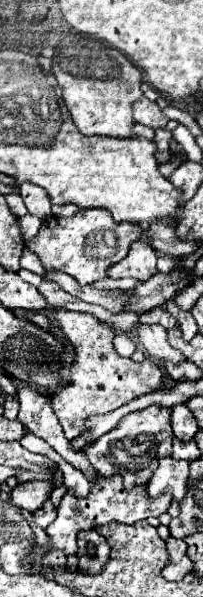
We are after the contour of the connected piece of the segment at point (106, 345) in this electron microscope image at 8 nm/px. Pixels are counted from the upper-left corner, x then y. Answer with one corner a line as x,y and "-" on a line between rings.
54,308
54,318
60,322
64,336
74,344
76,352
70,384
58,388
52,394
54,412
68,440
76,438
84,430
84,420
88,416
112,412
132,398
154,392
162,384
160,366
150,362
148,358
144,360
144,366
140,366
132,358
122,358
120,354
116,354
112,344
112,328
102,324
94,316
84,312
70,312
66,308

